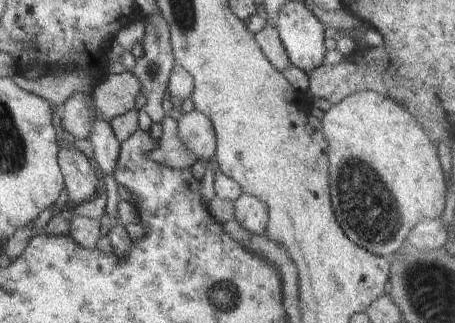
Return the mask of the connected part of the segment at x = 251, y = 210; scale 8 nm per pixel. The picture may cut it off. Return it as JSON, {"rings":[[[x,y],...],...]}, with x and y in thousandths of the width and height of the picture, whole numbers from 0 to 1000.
{"rings":[[[534,601],[514,625],[516,693],[567,728],[582,728],[591,663],[587,638],[560,607]]]}

